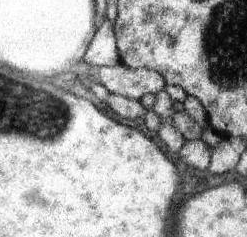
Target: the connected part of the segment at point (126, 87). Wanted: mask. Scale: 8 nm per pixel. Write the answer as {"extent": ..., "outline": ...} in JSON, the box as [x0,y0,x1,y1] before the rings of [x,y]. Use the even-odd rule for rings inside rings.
{"extent":[96,63,166,100],"outline":[[[122,63],[114,67],[99,66],[96,81],[100,81],[112,94],[120,94],[133,100],[139,100],[146,94],[157,94],[166,87],[164,77],[157,71],[133,70]]]}

